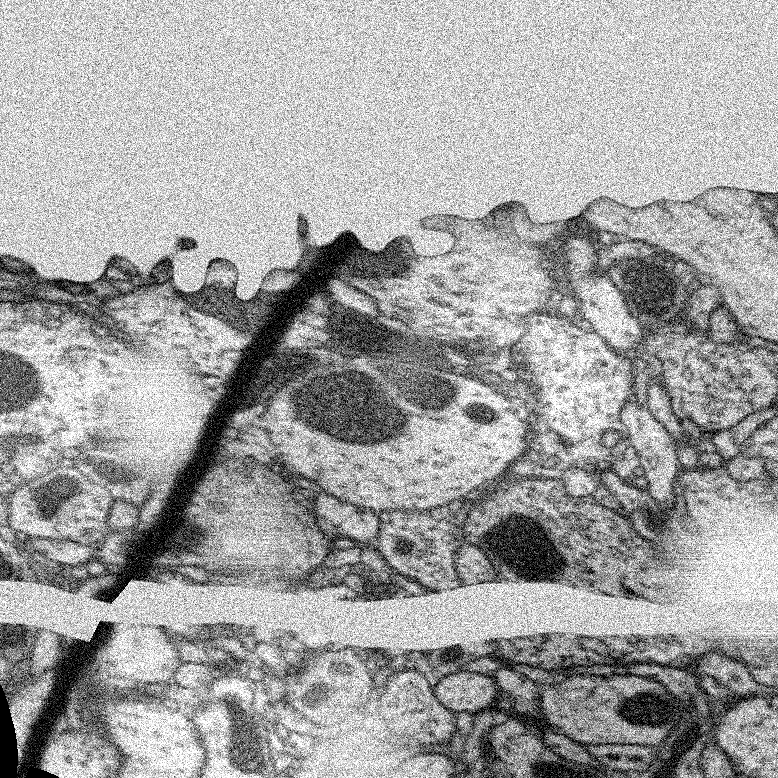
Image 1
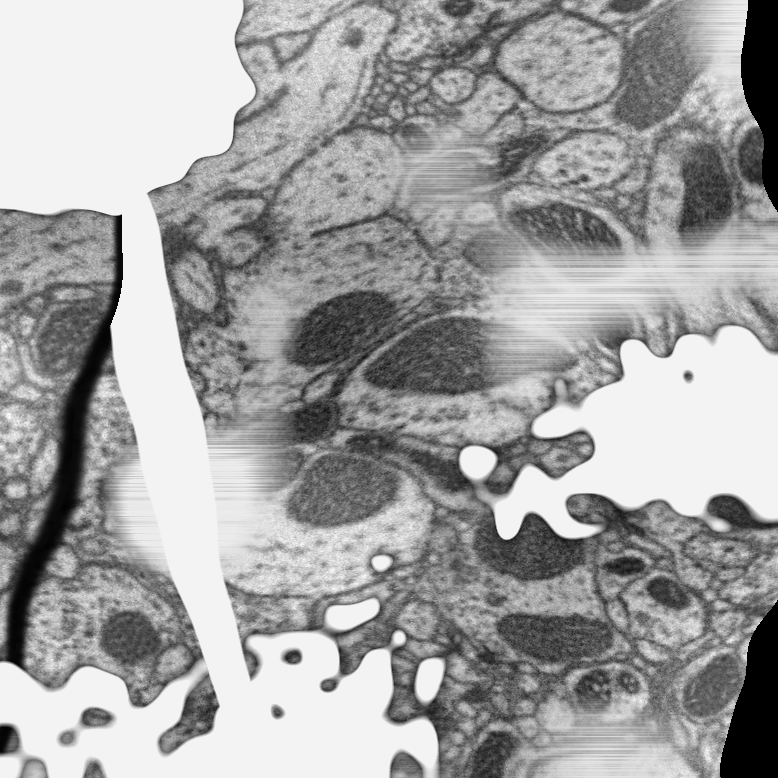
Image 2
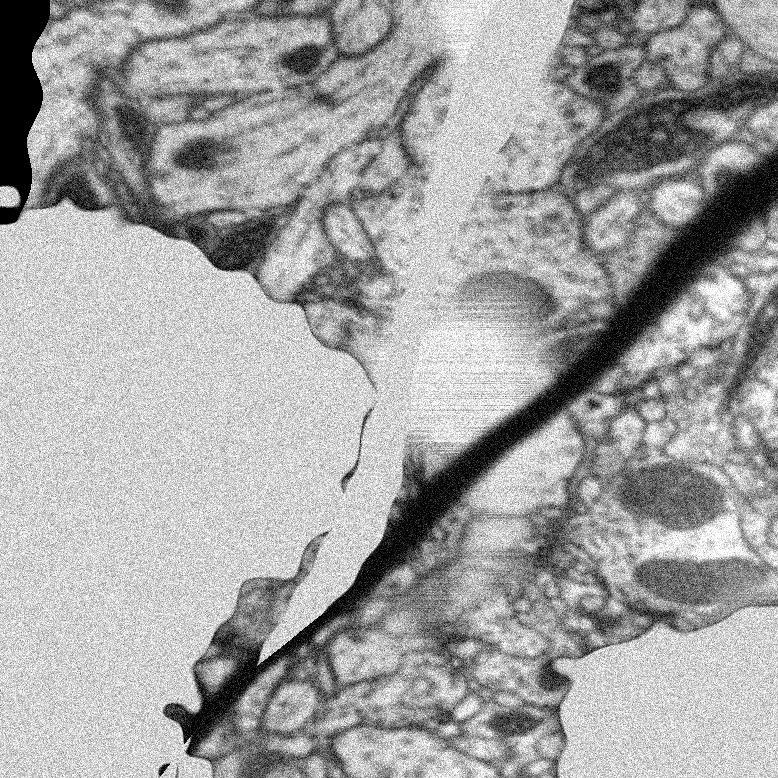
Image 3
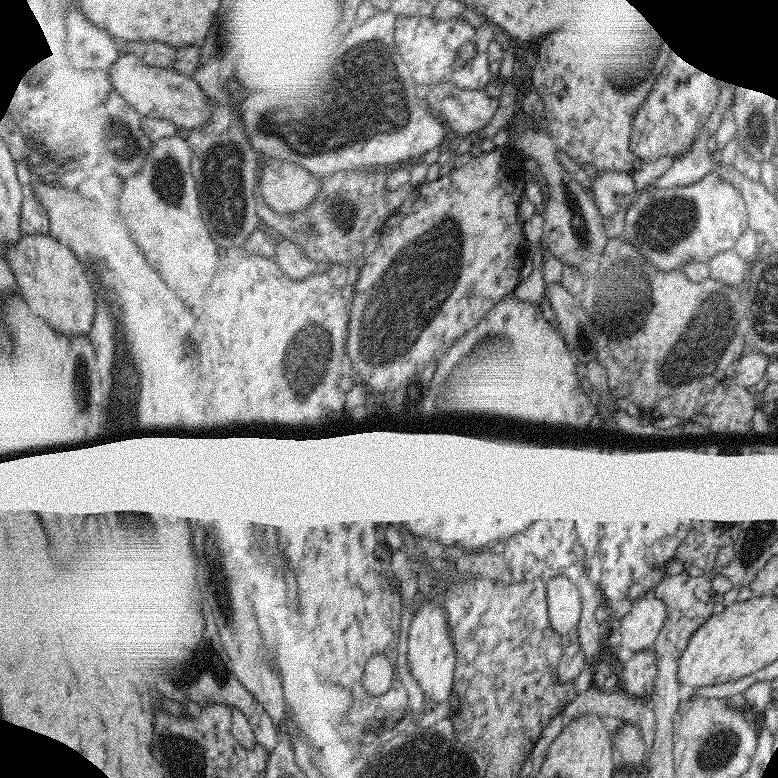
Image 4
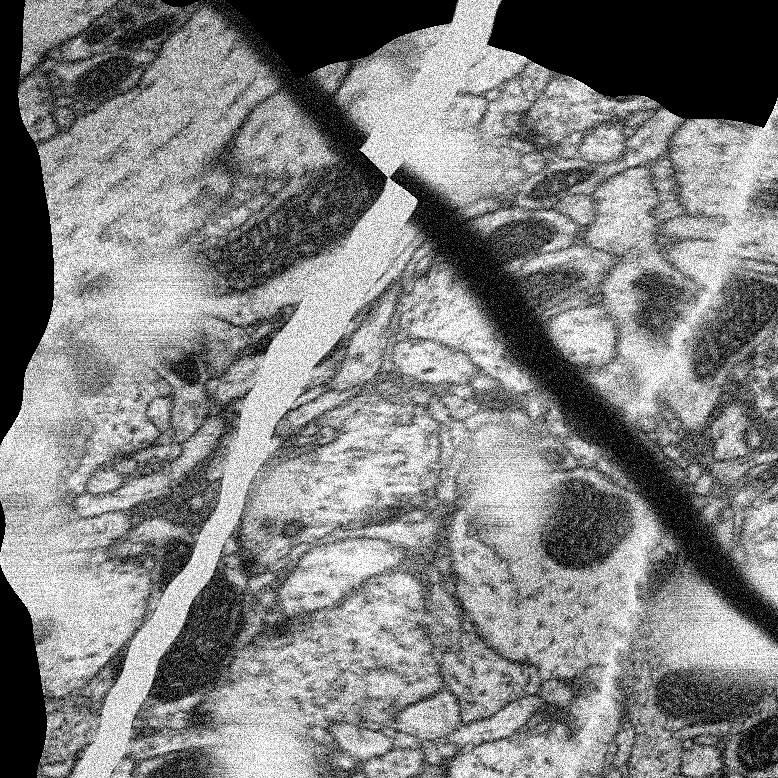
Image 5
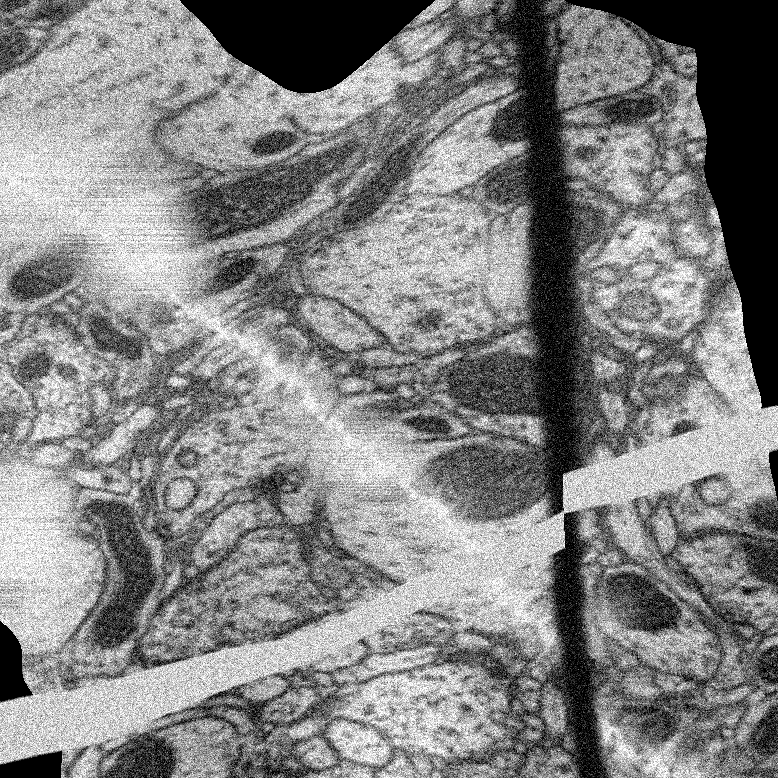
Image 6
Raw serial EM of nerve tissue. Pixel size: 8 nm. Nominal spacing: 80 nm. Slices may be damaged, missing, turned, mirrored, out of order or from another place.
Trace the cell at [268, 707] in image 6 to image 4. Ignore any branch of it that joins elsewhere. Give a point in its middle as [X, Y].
[552, 546]

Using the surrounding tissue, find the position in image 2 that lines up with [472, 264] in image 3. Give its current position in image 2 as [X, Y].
[310, 300]

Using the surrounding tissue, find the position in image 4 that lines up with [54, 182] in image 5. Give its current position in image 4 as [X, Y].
[36, 683]

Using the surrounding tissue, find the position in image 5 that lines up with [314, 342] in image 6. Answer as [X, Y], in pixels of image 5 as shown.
[428, 387]

